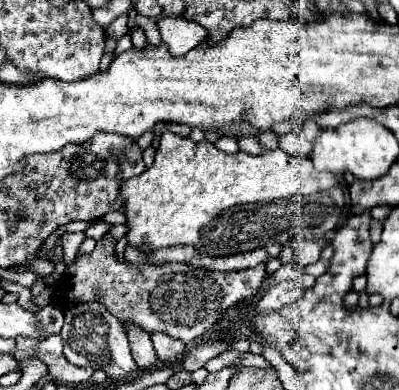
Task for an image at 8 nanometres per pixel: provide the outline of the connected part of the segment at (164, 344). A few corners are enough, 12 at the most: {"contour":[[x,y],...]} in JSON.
{"contour":[[152,333],[158,357],[168,365],[186,355],[186,345],[164,333]]}

